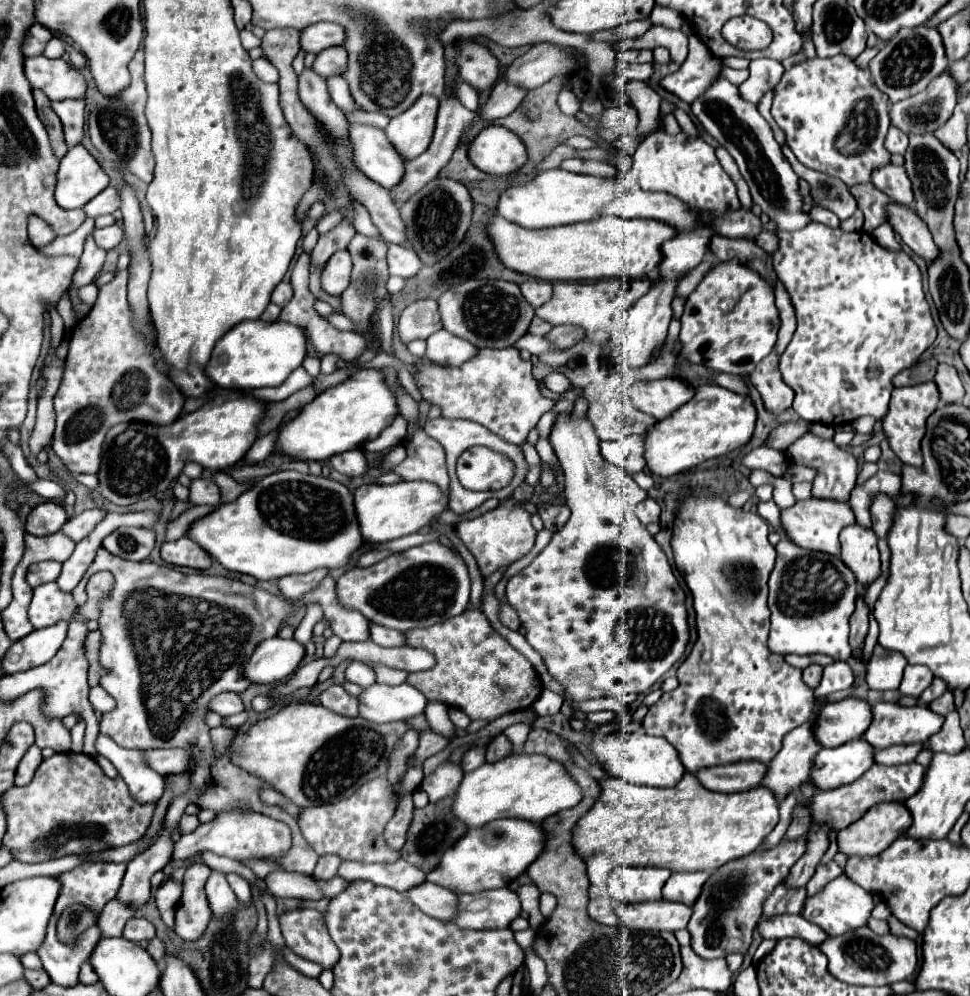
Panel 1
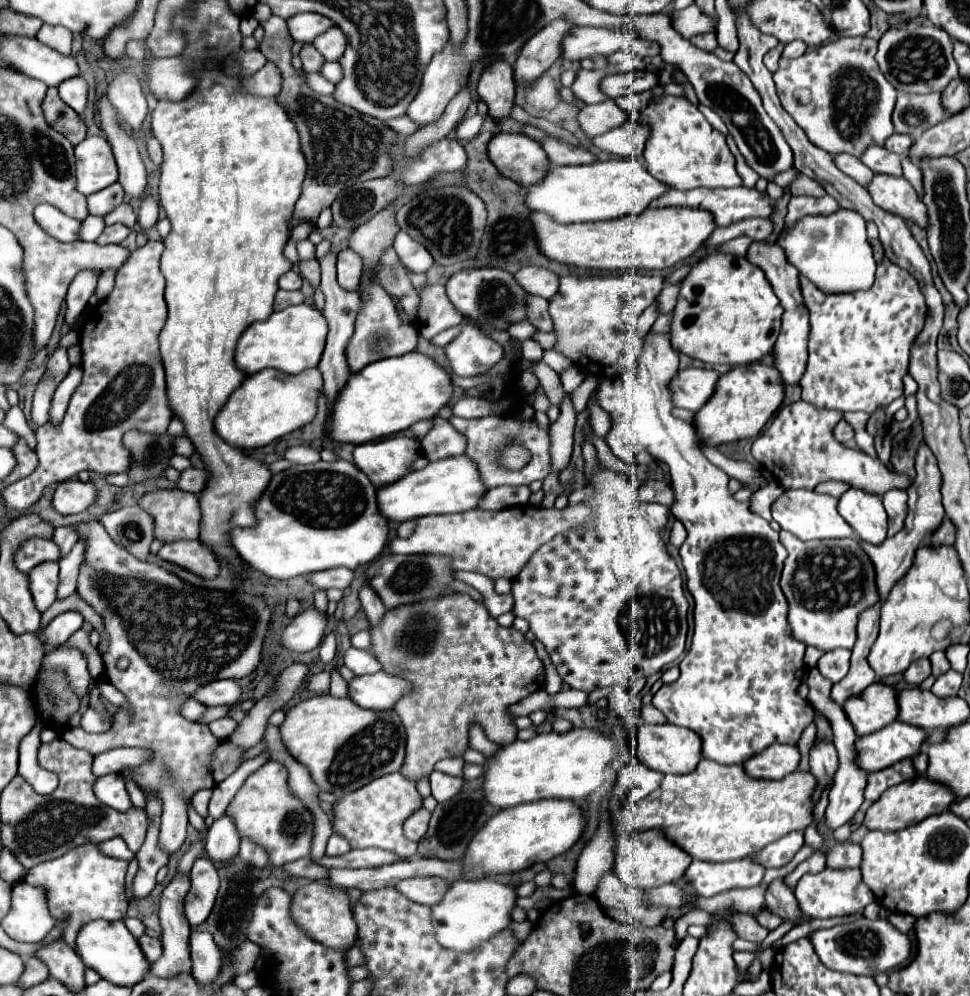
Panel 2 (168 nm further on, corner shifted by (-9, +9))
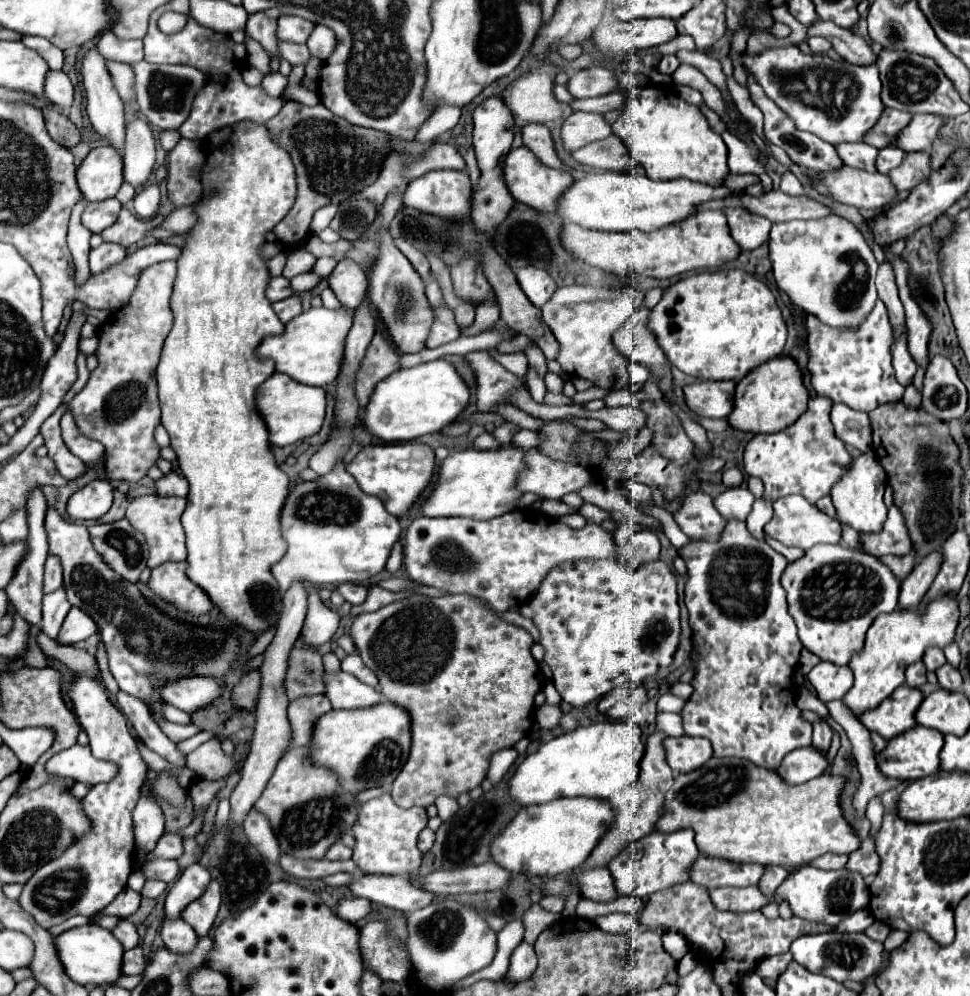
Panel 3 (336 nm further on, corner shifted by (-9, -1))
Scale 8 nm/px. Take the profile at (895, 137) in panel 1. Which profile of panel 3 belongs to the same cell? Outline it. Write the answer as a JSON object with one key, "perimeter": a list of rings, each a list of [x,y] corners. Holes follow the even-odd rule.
{"perimeter":[[[886,146],[886,148],[882,148],[882,150],[878,152],[876,170],[882,172],[882,174],[888,174],[892,168],[896,168],[896,166],[902,162],[904,156],[906,156],[906,154],[902,154],[902,150],[892,148],[892,146]]]}

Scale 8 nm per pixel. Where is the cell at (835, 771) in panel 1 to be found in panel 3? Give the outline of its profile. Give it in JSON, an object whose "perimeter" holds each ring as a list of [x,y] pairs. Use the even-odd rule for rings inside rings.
{"perimeter":[[[914,726],[912,730],[904,732],[888,742],[886,750],[882,750],[882,754],[878,756],[878,764],[880,764],[880,770],[884,772],[884,776],[888,776],[888,778],[918,780],[918,778],[938,772],[942,746],[944,746],[944,736],[938,730],[926,728],[926,726]]]}

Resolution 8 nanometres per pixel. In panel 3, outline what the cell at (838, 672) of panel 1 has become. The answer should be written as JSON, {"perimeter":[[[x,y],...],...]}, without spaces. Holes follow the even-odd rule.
{"perimeter":[[[830,662],[816,664],[810,670],[808,680],[818,694],[818,700],[824,704],[830,700],[840,700],[854,682],[848,666],[834,666]]]}

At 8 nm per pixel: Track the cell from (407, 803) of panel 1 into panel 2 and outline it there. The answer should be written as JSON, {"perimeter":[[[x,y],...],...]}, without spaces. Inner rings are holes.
{"perimeter":[[[426,808],[416,810],[406,822],[404,822],[404,836],[418,842],[428,828],[428,820],[430,820],[430,812]]]}

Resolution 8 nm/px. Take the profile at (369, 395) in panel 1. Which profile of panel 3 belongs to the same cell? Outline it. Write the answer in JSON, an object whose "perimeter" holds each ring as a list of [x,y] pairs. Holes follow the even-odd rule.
{"perimeter":[[[440,358],[408,370],[396,370],[386,382],[380,382],[368,402],[362,422],[384,442],[414,440],[424,434],[440,432],[454,422],[466,410],[468,400],[470,390],[466,382],[448,360]]]}

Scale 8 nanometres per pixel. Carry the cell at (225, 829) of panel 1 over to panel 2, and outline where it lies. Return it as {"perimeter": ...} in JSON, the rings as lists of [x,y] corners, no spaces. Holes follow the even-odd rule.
{"perimeter":[[[266,762],[262,768],[250,774],[224,814],[234,820],[240,838],[248,838],[250,842],[266,850],[268,860],[274,866],[310,856],[312,816],[300,804],[300,800],[288,792],[286,768],[278,762]]]}

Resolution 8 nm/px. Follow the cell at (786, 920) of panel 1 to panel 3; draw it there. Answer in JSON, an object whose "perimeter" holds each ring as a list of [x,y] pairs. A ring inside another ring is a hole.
{"perimeter":[[[766,866],[764,874],[762,874],[760,882],[758,882],[760,890],[764,894],[774,894],[774,890],[784,882],[786,874],[788,874],[788,870],[784,866]]]}

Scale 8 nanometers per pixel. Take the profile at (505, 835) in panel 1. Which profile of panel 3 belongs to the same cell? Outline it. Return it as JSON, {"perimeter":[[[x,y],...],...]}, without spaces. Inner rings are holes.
{"perimeter":[[[556,798],[542,806],[524,806],[510,826],[494,840],[492,860],[508,872],[558,876],[584,864],[598,840],[608,832],[612,806],[598,798]]]}

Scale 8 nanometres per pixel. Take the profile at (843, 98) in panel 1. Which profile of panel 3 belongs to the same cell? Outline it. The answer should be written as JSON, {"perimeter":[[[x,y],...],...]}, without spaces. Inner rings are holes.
{"perimeter":[[[798,46],[768,48],[754,56],[744,52],[742,66],[764,88],[764,94],[778,104],[778,108],[790,114],[798,130],[816,134],[820,140],[830,144],[860,142],[862,134],[874,126],[884,108],[880,100],[882,84],[876,66],[854,66],[828,54],[802,52]]]}

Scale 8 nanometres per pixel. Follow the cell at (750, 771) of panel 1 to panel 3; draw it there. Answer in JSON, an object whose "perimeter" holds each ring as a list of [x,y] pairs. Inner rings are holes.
{"perimeter":[[[808,746],[808,748],[798,748],[798,750],[790,752],[782,760],[778,774],[790,784],[804,784],[812,778],[822,776],[828,770],[828,766],[830,766],[830,762],[828,762],[826,754],[814,746]]]}

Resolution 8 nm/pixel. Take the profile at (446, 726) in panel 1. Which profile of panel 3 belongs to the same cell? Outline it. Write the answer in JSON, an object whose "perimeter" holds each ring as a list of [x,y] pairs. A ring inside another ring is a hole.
{"perimeter":[[[622,720],[622,722],[598,722],[590,726],[576,728],[572,732],[566,732],[558,738],[552,738],[550,742],[542,744],[538,752],[530,754],[514,772],[510,778],[510,796],[520,806],[530,804],[544,804],[556,798],[564,796],[588,796],[588,798],[600,798],[606,800],[616,790],[622,790],[626,786],[632,786],[638,782],[640,776],[640,760],[644,756],[644,740],[642,740],[642,728],[636,720]]]}

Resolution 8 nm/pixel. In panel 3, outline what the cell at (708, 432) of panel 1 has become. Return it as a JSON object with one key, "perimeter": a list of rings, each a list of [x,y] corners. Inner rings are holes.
{"perimeter":[[[776,356],[742,378],[736,386],[736,396],[734,396],[734,410],[728,418],[732,428],[738,428],[742,432],[778,432],[790,426],[794,420],[798,420],[800,414],[806,412],[808,406],[808,390],[802,382],[802,370],[798,362],[792,356]]]}

